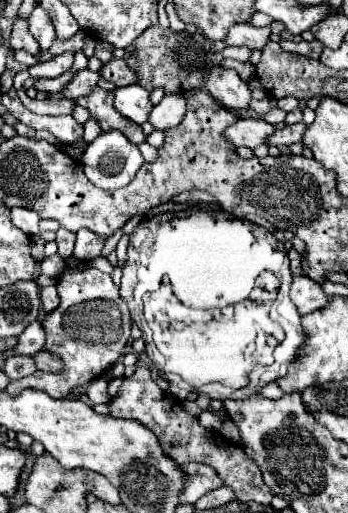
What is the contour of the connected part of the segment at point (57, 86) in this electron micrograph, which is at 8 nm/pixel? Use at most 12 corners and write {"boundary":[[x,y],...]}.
{"boundary":[[65,70],[57,78],[41,78],[35,82],[39,92],[61,92],[77,72]]}

